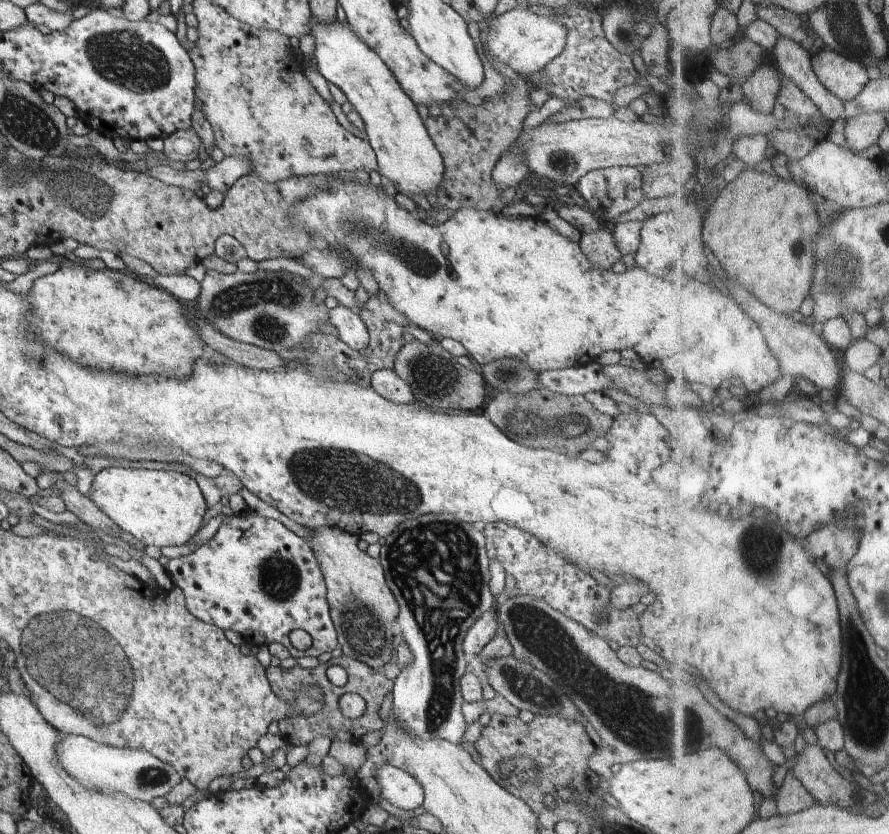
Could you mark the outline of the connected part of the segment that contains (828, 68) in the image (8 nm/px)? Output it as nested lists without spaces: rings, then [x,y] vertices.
[[[825,47],[811,52],[814,70],[822,82],[846,102],[856,100],[872,80],[859,62]]]

